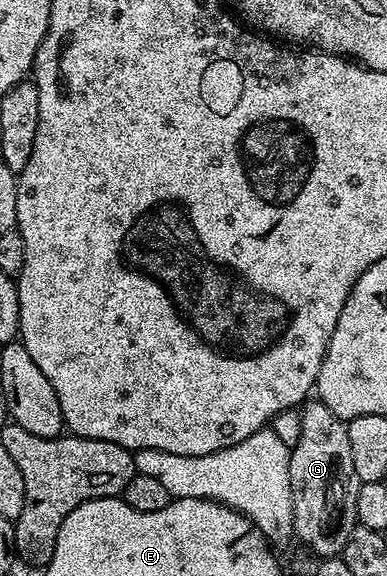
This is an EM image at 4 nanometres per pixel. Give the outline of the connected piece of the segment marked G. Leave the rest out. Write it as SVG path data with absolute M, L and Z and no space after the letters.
M313 400L301 410L303 433L299 444L291 447L289 467L291 468L291 492L293 493L293 533L300 545L308 546L318 558L336 558L342 553L356 528L355 500L359 497L361 481L355 476L355 463L351 457L351 440L347 440L347 425L331 408L319 400Z

